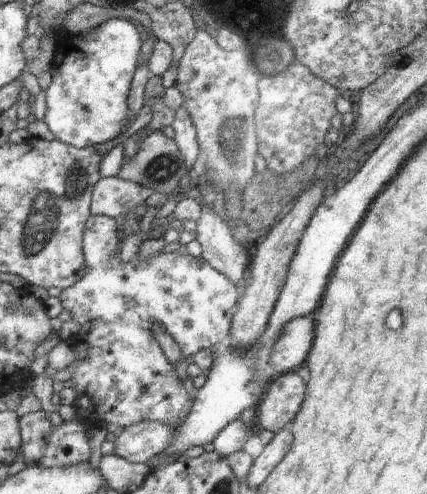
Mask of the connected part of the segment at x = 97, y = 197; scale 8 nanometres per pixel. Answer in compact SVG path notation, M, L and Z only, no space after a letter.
M102 177L92 196L93 215L117 219L125 214L134 214L138 222L141 222L137 208L143 206L153 193L151 188L145 188L136 182L117 177Z

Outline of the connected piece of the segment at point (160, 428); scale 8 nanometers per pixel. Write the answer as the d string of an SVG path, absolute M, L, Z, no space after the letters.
M141 421L117 431L114 440L117 456L132 463L144 463L153 456L166 452L177 436L176 424Z

